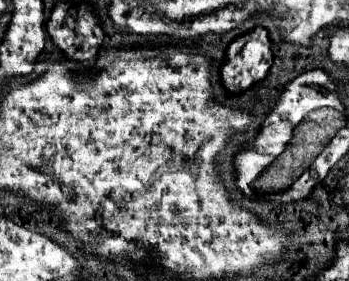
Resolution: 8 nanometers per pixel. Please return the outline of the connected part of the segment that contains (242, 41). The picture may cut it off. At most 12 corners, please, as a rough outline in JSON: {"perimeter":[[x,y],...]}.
{"perimeter":[[255,27],[229,45],[221,67],[231,93],[267,75],[269,31]]}

